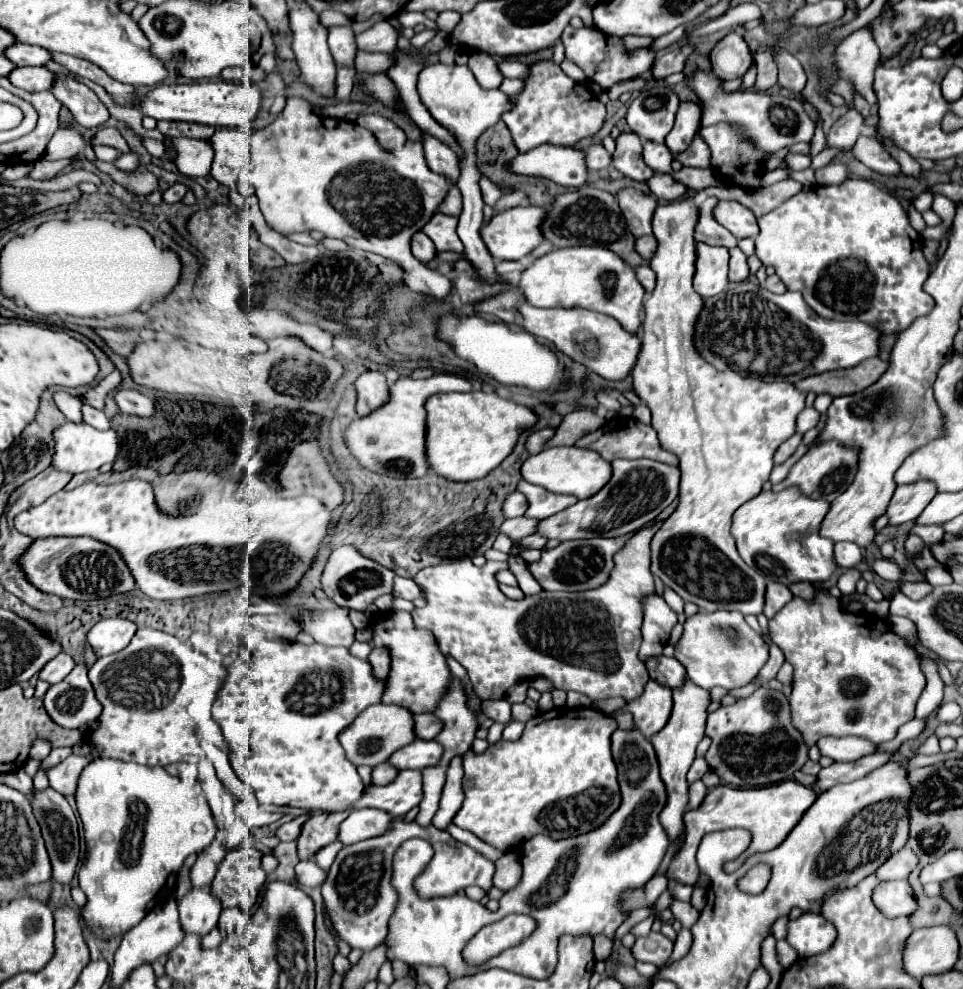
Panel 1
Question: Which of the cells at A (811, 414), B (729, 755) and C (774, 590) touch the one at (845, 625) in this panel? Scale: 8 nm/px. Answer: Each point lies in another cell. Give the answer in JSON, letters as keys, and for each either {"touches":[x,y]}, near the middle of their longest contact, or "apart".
{"A":"apart","B":{"touches":[794,726]},"C":{"touches":[782,608]}}

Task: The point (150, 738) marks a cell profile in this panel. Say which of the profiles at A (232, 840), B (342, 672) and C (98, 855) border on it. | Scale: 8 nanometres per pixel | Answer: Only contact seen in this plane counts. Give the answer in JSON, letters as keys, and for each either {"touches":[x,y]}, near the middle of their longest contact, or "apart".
{"A":{"touches":[235,822]},"B":{"touches":[229,751]},"C":{"touches":[130,761]}}

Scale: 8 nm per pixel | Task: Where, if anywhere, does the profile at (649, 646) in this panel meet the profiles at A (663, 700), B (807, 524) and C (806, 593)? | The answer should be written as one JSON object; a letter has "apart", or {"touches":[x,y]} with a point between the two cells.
{"A":"apart","B":"apart","C":"apart"}

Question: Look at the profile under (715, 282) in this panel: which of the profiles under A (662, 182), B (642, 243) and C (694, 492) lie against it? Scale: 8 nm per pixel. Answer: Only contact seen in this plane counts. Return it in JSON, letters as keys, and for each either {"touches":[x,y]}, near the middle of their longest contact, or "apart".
{"A":"apart","B":"apart","C":{"touches":[693,273]}}

